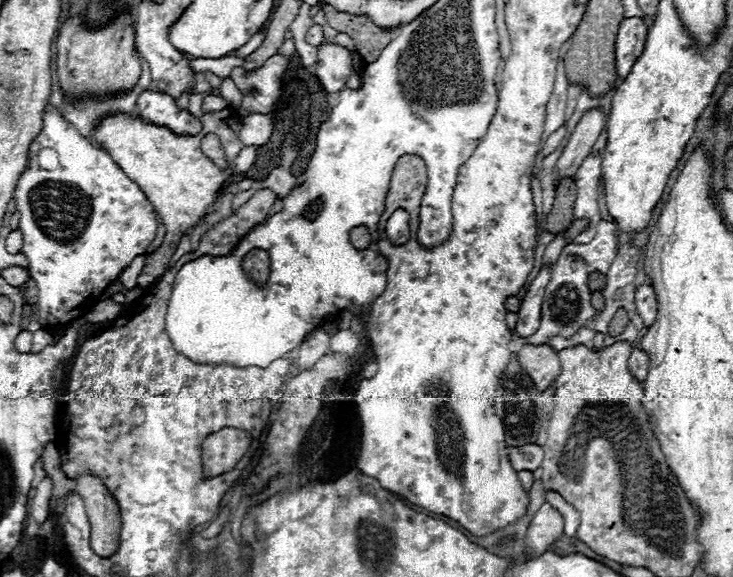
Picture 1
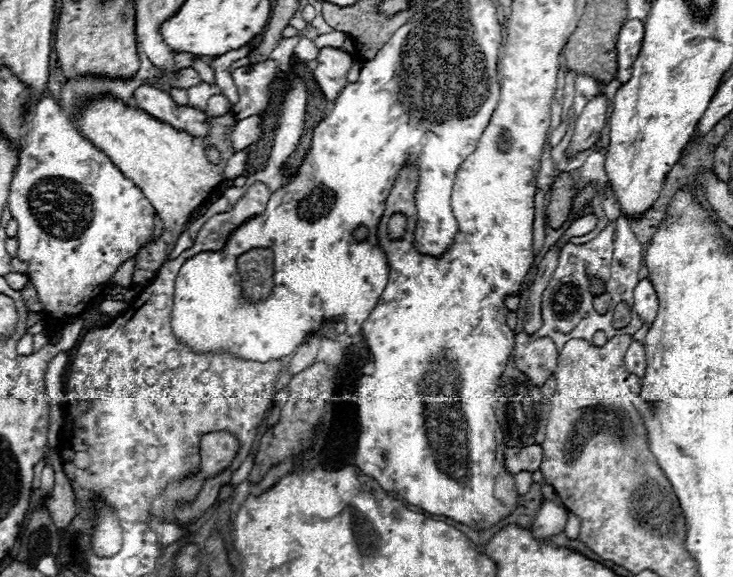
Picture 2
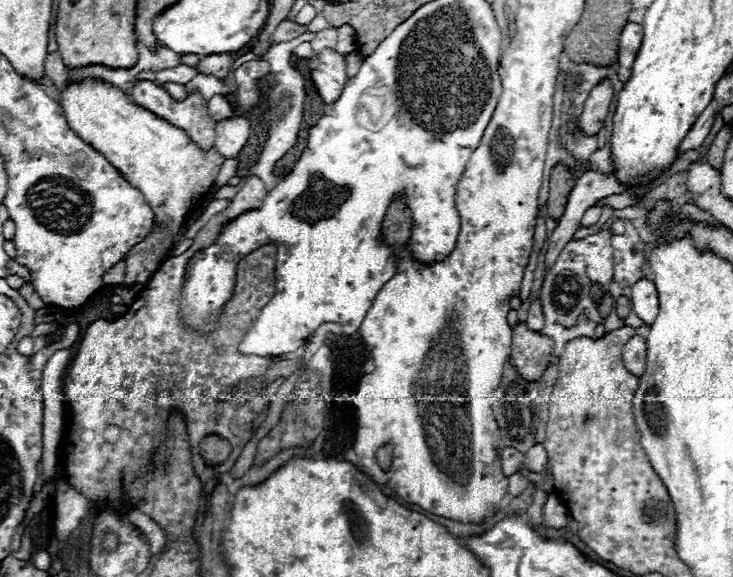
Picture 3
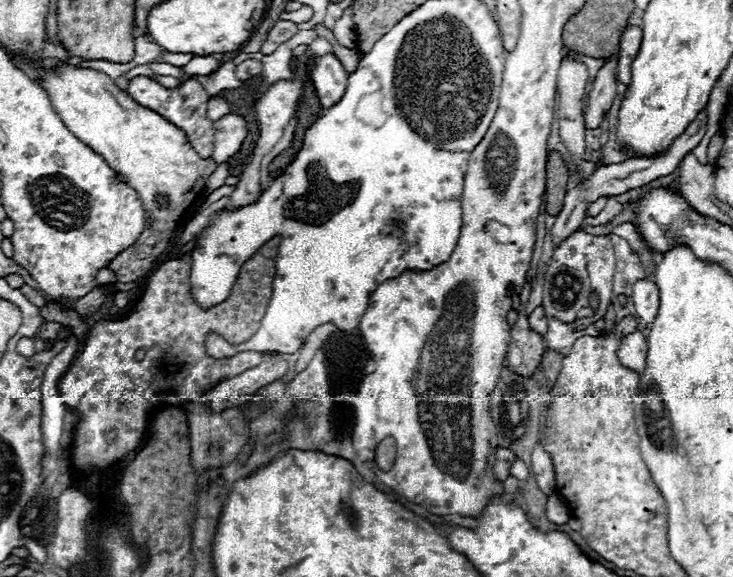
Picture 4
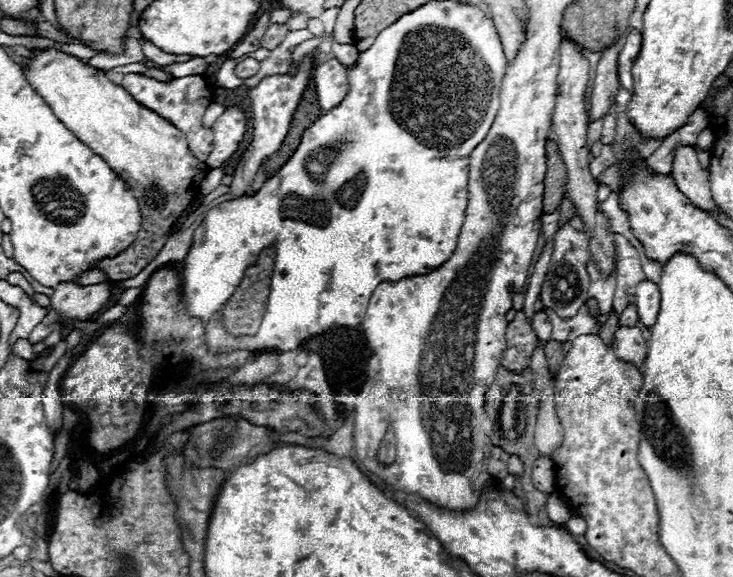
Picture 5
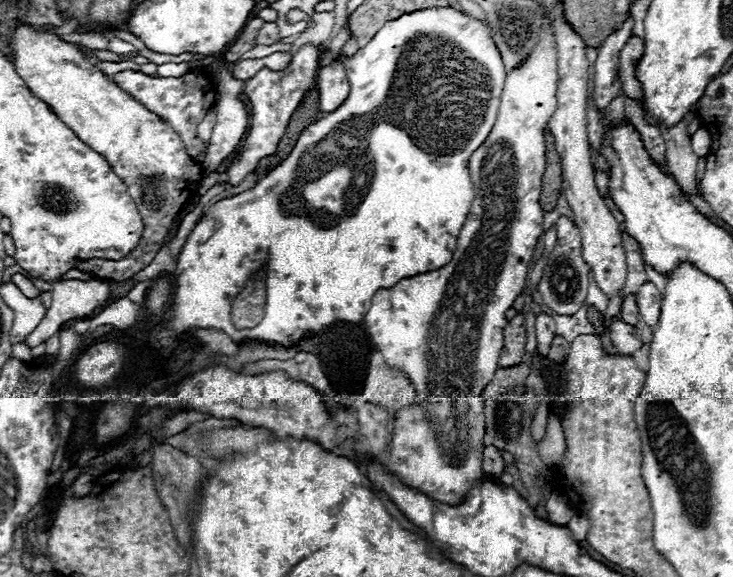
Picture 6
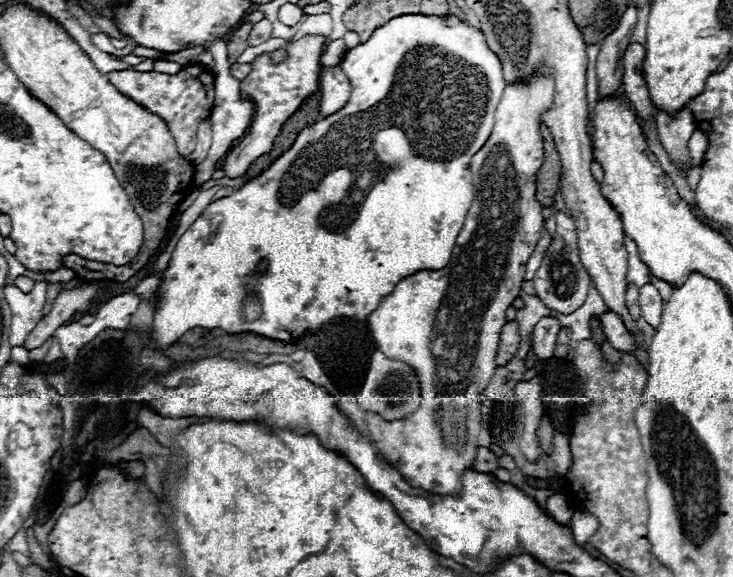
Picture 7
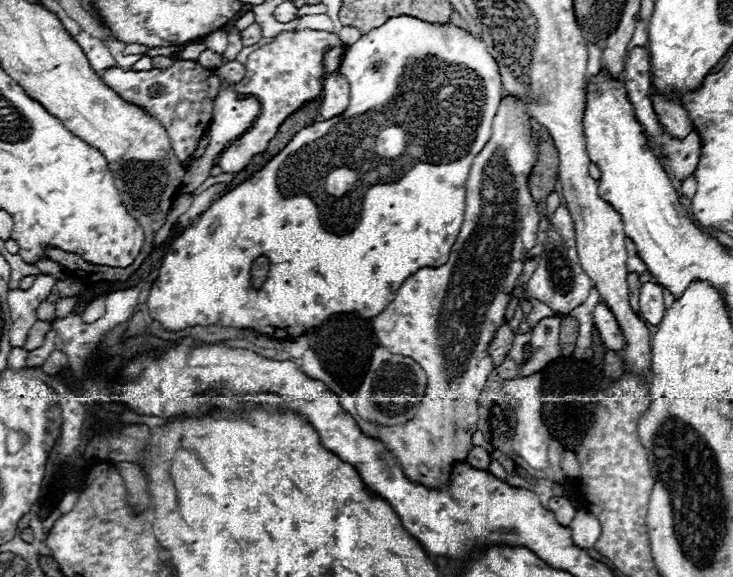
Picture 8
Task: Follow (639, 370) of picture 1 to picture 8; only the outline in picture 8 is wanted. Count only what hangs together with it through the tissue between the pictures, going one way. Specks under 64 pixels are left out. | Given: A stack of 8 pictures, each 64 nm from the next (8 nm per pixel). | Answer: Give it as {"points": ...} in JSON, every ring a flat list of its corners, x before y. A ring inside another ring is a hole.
{"points":[[598,302,592,316,594,316,594,326,600,332,600,338,602,338,604,346,608,350,620,352,624,348,624,336,622,336,622,330,620,330,614,314,610,312,610,308,606,304]]}

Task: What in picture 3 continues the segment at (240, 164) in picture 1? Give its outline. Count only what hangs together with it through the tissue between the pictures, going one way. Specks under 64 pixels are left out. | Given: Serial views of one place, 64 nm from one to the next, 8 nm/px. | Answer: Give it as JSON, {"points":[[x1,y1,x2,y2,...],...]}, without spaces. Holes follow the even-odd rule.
{"points":[[236,158,224,160,224,164,222,164,222,168,220,168,220,172,218,172,212,188,220,188,220,186,228,184,228,180,230,180,232,176,236,176,236,166,238,166,238,160,236,160]]}

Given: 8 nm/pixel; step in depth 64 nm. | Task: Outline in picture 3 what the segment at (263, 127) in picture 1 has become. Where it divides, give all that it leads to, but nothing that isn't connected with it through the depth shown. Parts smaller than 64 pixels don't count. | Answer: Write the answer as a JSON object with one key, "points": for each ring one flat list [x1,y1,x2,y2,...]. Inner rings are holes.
{"points":[[224,118,216,122,216,152,224,158,234,158,250,136,248,118]]}

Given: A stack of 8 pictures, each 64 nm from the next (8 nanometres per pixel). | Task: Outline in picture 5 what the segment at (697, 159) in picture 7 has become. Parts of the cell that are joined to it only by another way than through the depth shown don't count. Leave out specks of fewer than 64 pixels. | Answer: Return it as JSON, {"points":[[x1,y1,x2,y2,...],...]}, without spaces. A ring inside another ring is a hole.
{"points":[[706,128,706,130,702,130,702,132,700,132,700,136,698,136,698,140,696,140,694,148,702,150,702,152,708,152,708,150,712,148,712,142,714,142,714,136,712,136,712,132]]}

